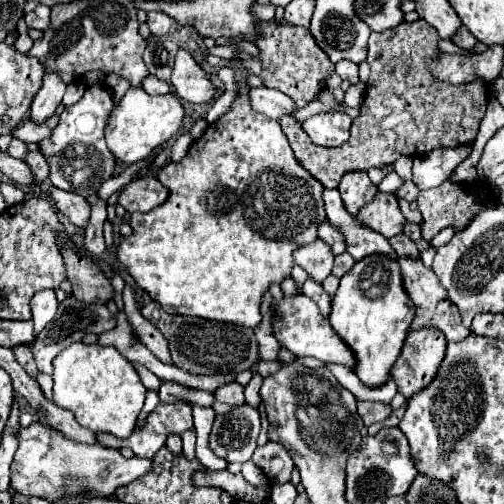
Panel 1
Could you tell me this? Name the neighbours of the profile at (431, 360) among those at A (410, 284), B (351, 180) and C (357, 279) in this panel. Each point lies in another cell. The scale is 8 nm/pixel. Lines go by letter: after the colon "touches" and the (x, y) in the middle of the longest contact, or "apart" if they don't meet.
A: touches (434, 327)
B: apart
C: touches (399, 353)

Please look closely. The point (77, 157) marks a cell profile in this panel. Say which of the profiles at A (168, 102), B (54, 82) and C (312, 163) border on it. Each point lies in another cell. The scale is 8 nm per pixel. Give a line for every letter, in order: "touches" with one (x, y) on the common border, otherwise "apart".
A: touches (103, 135)
B: touches (40, 122)
C: apart

